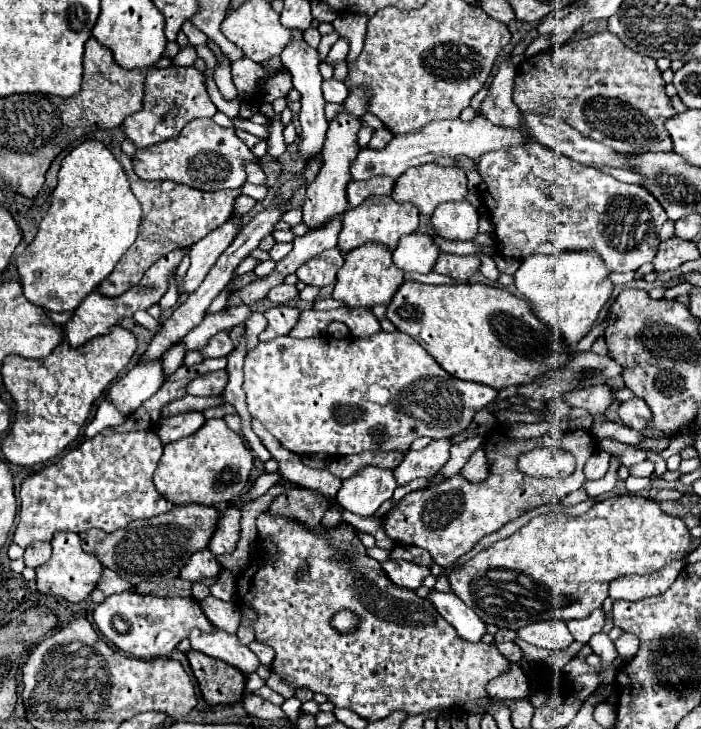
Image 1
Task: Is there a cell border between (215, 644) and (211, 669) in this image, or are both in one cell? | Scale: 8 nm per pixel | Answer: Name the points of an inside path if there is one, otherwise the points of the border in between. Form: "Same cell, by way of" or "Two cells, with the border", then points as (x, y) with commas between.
Two cells, with the border (192, 649), (202, 652), (202, 654), (206, 654), (210, 658), (222, 660), (222, 662), (237, 668), (245, 675)

